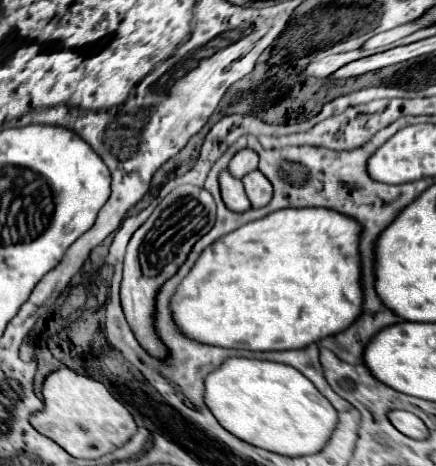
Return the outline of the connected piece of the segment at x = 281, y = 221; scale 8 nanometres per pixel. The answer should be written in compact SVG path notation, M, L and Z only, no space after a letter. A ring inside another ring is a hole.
M284 208L248 222L232 234L224 234L200 254L194 268L170 298L172 320L180 334L190 340L252 352L304 348L338 334L360 314L362 294L360 264L356 264L356 234L360 234L356 222L334 210Z

